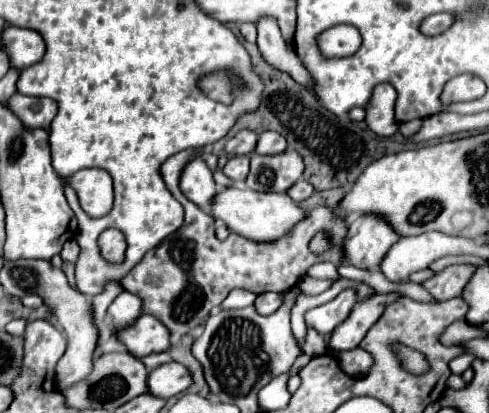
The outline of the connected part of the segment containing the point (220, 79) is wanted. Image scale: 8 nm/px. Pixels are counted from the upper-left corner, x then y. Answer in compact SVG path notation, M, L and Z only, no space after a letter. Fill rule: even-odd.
M212 74L212 76L204 76L200 80L200 88L204 90L204 94L216 102L222 104L232 104L232 96L230 96L230 82L224 74Z

